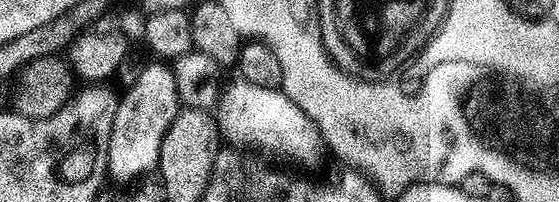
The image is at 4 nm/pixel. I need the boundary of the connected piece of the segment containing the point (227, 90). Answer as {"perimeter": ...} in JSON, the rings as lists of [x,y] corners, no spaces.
{"perimeter":[[[235,79],[220,92],[215,118],[222,140],[239,151],[251,149],[305,167],[315,166],[325,153],[320,129],[280,88],[258,87],[257,84]]]}

